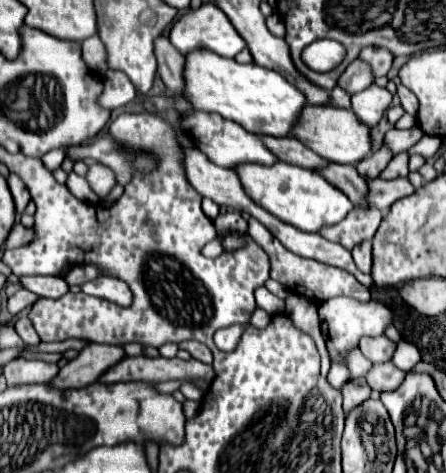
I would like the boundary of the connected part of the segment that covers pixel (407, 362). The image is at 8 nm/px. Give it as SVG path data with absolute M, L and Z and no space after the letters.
M401 341L397 345L397 351L393 355L393 365L403 369L403 371L409 371L415 363L419 363L419 351L415 349L413 343L407 343L407 341Z

